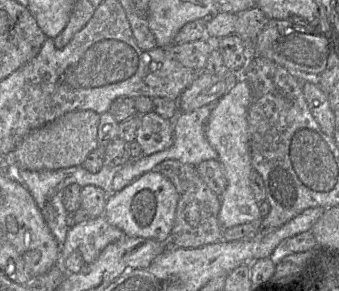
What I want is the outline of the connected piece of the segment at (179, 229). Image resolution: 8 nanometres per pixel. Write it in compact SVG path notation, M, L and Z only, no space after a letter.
M169 159L156 166L154 170L168 178L179 194L170 236L171 245L180 248L199 248L222 240L223 228L218 220L220 198L202 180L196 166Z

